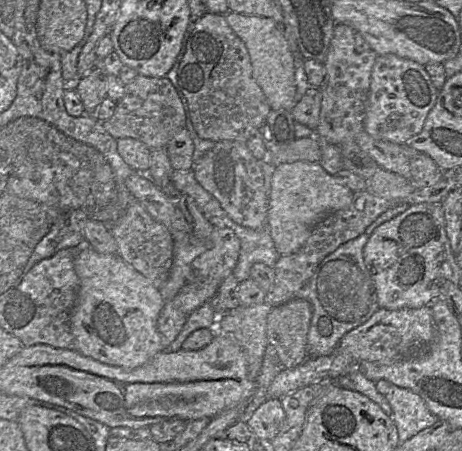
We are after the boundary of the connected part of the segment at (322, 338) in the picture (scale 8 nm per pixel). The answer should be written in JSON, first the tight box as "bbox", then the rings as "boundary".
{"bbox":[296,204,409,358],"boundary":[[[396,204],[389,208],[361,235],[327,255],[316,267],[309,281],[296,293],[296,299],[307,300],[312,306],[306,346],[308,358],[332,354],[348,332],[364,324],[379,309],[375,285],[364,263],[363,248],[379,225],[403,213],[408,206],[409,204]]]}

